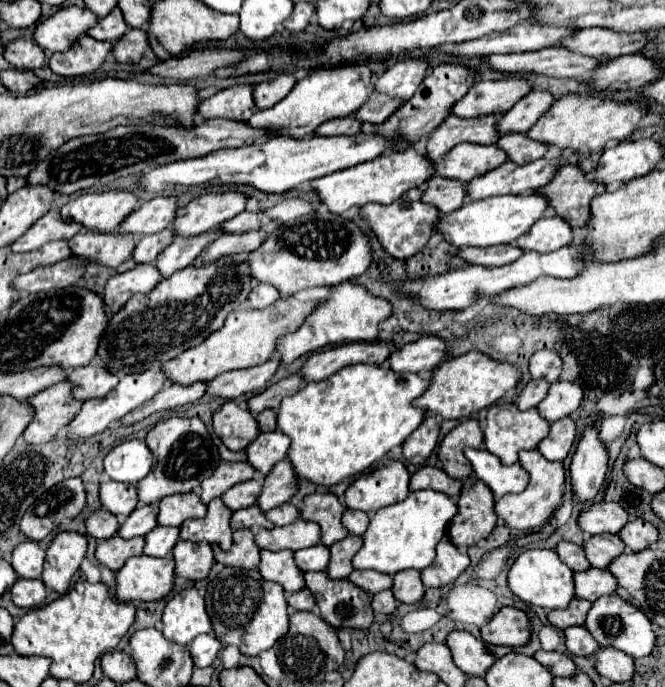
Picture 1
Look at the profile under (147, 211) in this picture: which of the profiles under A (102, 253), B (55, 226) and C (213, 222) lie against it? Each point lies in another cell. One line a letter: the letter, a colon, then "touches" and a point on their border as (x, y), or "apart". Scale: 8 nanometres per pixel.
A: touches (127, 232)
B: apart
C: touches (175, 216)

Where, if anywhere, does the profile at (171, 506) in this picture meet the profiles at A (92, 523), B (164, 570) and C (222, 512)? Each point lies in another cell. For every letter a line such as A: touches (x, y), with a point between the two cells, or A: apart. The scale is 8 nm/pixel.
A: apart
B: apart
C: touches (195, 517)

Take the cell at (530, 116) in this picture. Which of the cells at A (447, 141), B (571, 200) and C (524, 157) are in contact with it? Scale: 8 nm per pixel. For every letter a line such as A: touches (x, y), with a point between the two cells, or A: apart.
A: touches (498, 125)
B: apart
C: touches (514, 131)

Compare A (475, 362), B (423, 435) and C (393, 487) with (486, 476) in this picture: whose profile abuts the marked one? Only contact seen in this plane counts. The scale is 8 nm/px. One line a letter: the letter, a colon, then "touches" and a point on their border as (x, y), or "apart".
A: apart
B: apart
C: apart

